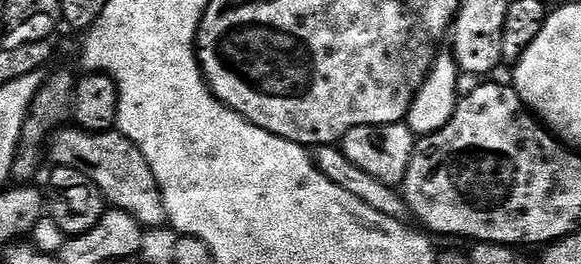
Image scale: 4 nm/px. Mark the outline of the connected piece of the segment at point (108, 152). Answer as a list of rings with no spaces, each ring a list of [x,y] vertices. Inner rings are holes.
[[[65,127],[52,134],[46,145],[46,157],[53,166],[85,173],[98,187],[111,208],[129,213],[145,230],[165,228],[164,200],[150,163],[142,159],[142,151],[119,131],[86,133],[83,129]]]

